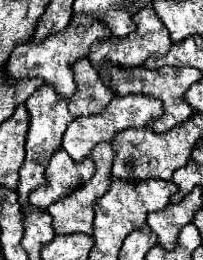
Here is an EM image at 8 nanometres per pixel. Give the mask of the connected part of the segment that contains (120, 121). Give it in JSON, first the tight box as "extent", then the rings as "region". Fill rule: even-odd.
{"extent":[62,94,162,162],"region":[[[130,94],[130,96],[114,96],[112,102],[106,106],[102,114],[90,116],[90,118],[76,118],[62,140],[62,148],[70,154],[74,162],[82,162],[90,158],[90,150],[98,146],[98,142],[112,142],[114,134],[126,130],[126,128],[146,128],[150,122],[162,118],[162,102],[156,98],[148,98],[142,94]]]}

